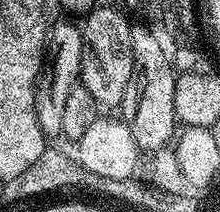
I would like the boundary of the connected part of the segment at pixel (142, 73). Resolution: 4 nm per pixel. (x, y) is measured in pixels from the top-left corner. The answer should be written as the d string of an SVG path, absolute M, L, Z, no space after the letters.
M134 24L130 31L131 51L133 52L134 65L126 95L119 106L123 120L130 127L130 138L137 140L145 151L160 150L161 144L168 146L174 136L173 125L178 124L175 115L175 83L178 74L175 72L170 54L165 53L161 41L145 25Z

